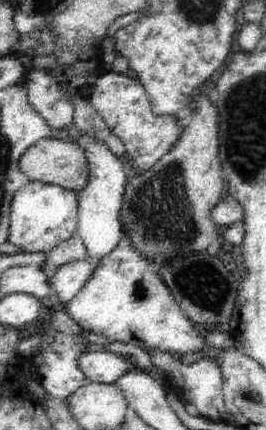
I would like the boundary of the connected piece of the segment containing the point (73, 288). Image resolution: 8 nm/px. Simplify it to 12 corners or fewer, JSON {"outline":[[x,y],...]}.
{"outline":[[87,258],[61,264],[52,289],[66,305],[85,286],[96,264]]}

